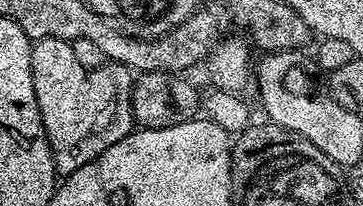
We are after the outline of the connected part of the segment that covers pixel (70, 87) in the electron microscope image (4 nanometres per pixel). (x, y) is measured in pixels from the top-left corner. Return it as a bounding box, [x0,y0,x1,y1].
[31,38,135,177]

